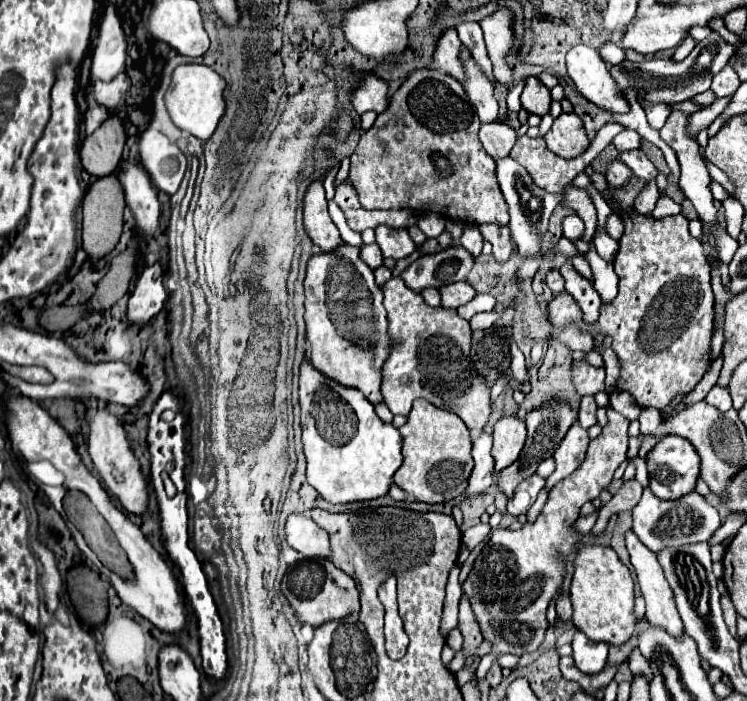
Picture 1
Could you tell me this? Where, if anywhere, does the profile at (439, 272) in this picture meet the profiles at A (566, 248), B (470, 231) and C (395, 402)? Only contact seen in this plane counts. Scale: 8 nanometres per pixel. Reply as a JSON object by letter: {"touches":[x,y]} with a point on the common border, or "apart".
{"A":"apart","B":{"touches":[467,249]},"C":{"touches":[408,286]}}

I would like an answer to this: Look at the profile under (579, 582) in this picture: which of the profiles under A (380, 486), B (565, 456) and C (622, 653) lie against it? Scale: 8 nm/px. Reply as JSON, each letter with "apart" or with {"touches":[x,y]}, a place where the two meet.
{"A":"apart","B":"apart","C":{"touches":[621,644]}}

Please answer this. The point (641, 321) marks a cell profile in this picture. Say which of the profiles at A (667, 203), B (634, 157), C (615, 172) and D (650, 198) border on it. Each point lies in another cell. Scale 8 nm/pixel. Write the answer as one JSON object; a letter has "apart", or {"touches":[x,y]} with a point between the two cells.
{"A":{"touches":[664,216]},"B":{"touches":[640,178]},"C":{"touches":[621,184]},"D":{"touches":[634,202]}}

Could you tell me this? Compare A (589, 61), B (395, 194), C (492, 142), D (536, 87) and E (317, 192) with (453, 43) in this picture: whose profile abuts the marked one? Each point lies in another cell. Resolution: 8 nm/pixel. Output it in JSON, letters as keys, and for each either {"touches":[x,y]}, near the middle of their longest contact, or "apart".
{"A":"apart","B":{"touches":[447,73]},"C":"apart","D":"apart","E":"apart"}

